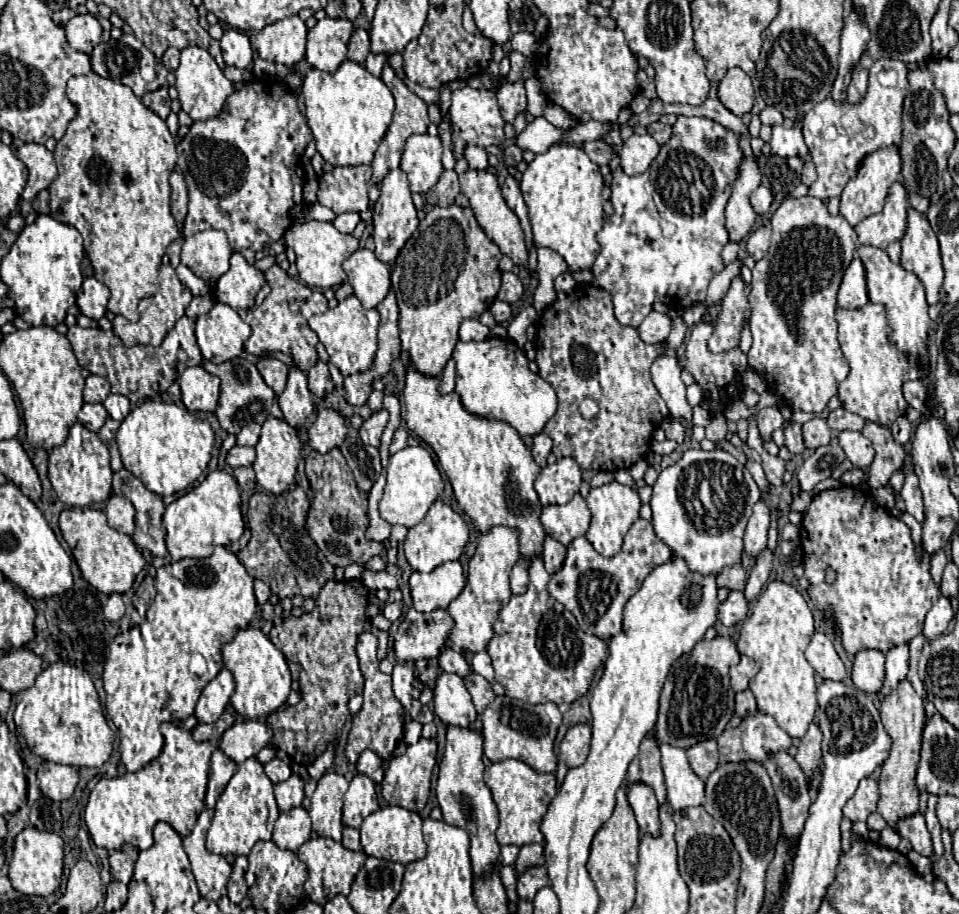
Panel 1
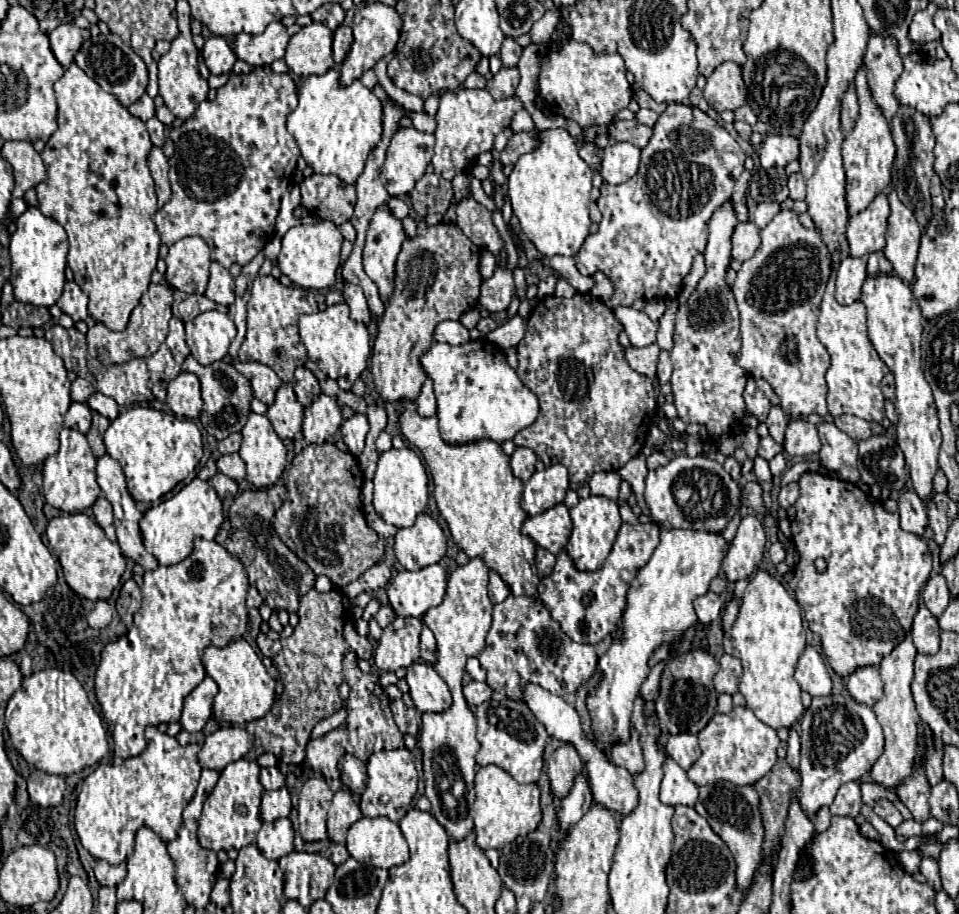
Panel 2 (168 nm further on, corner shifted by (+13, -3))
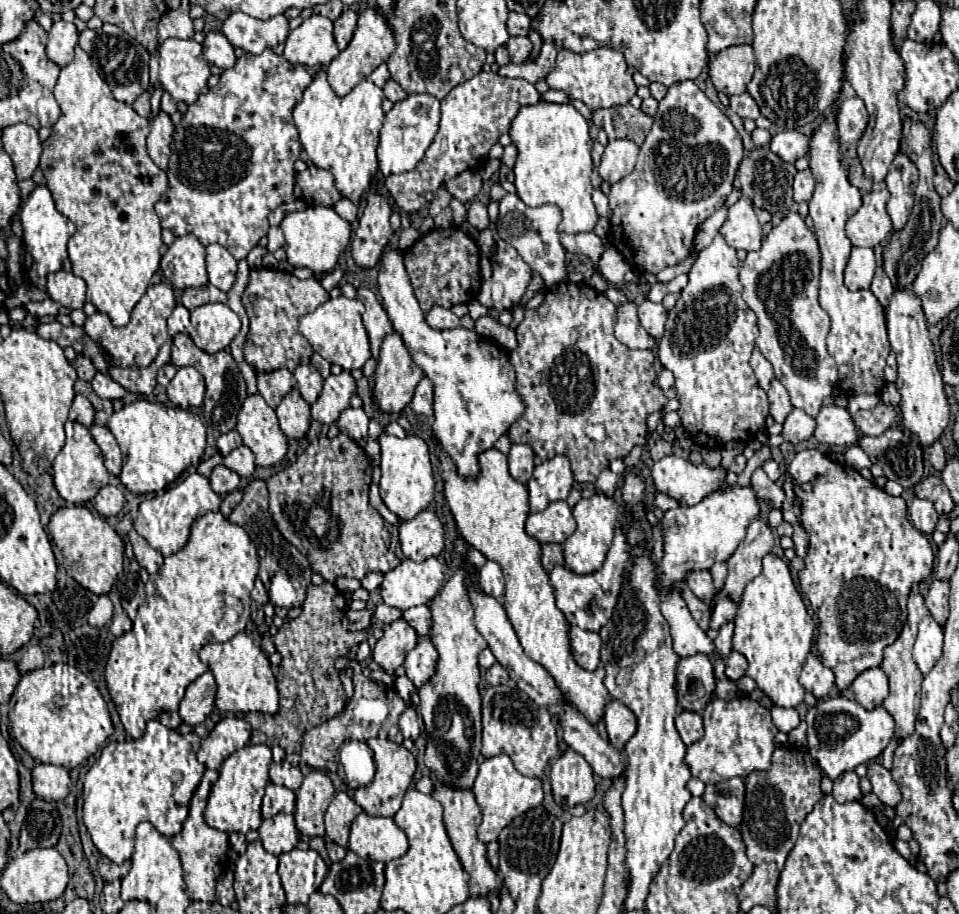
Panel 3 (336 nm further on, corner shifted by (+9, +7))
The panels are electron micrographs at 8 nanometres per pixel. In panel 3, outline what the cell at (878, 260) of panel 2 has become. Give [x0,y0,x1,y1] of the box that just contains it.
[870,241,894,311]

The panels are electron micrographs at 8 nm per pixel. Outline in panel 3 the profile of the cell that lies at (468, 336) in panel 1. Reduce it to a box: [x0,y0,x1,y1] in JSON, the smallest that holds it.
[424,305,460,329]

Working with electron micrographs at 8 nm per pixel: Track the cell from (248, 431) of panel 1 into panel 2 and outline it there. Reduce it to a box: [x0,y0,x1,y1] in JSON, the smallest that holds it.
[218,433,242,455]

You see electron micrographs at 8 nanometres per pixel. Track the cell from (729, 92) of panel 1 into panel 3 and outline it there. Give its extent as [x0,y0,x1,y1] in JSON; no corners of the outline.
[710,45,756,95]

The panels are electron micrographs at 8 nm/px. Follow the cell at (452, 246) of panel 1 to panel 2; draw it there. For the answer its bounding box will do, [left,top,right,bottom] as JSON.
[372,219,482,401]

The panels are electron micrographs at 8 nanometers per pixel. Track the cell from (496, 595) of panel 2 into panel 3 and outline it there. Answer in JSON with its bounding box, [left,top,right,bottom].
[478,561,504,599]

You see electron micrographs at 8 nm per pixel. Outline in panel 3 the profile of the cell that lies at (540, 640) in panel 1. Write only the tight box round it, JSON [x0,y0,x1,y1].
[570,627,602,671]

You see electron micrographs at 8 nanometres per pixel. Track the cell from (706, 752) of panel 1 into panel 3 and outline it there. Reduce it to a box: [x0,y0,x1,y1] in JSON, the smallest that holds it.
[676,711,704,745]

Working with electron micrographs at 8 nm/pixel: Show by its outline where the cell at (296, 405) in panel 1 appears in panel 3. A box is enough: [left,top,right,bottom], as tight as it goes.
[276,387,310,439]

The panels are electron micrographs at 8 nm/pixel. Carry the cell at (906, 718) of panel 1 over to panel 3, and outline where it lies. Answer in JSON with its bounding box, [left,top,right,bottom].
[882,591,930,737]

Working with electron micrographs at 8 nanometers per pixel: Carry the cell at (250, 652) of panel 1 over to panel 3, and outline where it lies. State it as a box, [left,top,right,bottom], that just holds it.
[198,633,278,713]

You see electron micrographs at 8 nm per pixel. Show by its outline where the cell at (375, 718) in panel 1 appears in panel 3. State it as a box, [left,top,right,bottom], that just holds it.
[302,661,406,773]

